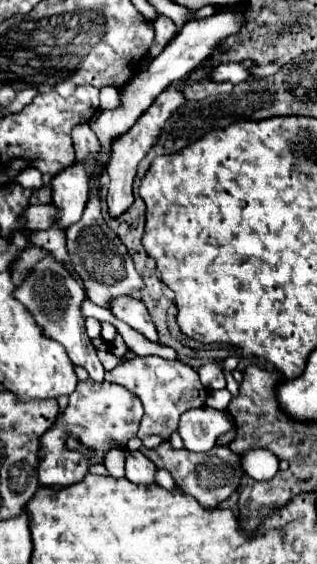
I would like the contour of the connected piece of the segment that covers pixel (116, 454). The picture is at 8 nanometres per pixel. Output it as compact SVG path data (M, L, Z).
M109 450L103 458L103 466L107 468L107 474L113 478L123 478L125 476L125 454L121 450Z

